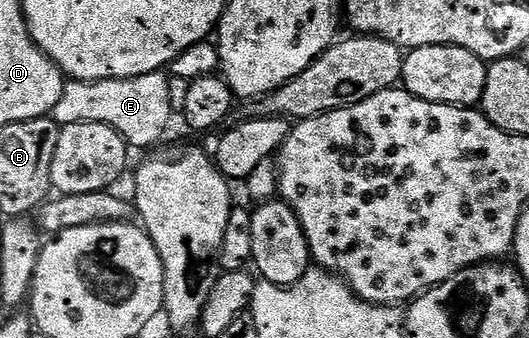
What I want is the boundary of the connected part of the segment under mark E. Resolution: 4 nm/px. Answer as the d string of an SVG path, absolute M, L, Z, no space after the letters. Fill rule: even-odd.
M164 71L146 73L129 79L103 79L87 83L81 79L65 82L62 97L54 105L51 118L61 127L79 123L110 125L128 142L129 148L152 147L172 123L172 87ZM169 83L169 84L168 84Z

